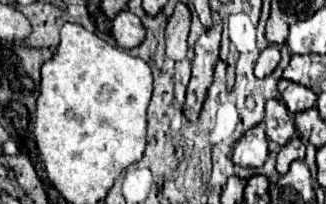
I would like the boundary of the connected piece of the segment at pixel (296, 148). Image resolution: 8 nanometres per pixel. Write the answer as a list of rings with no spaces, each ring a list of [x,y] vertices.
[[[300,137],[290,139],[290,141],[278,151],[278,161],[276,161],[278,173],[284,175],[284,173],[288,171],[288,167],[290,167],[290,163],[296,161],[296,159],[304,159],[304,155],[306,155],[306,147],[304,147],[304,143],[300,141]]]

